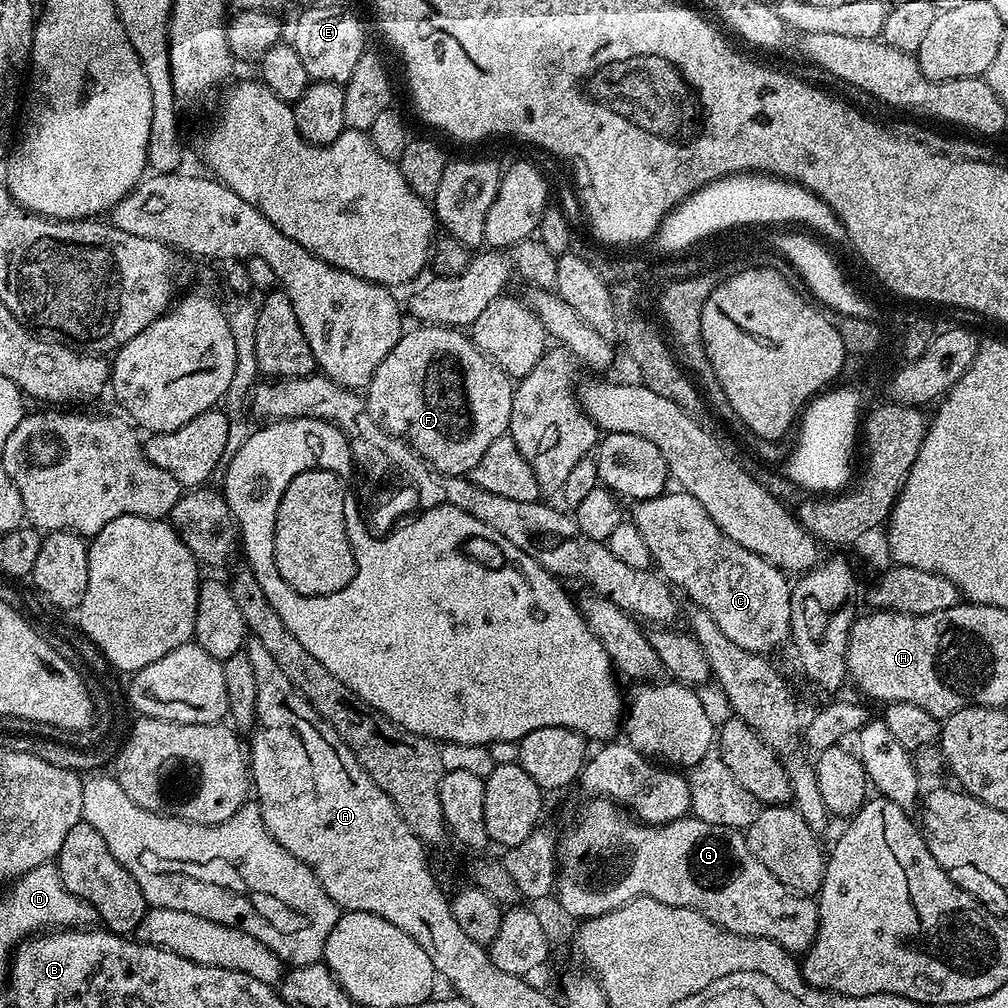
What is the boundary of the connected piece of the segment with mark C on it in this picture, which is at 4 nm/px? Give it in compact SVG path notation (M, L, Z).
M683 490L672 491L665 491L664 495L655 496L649 500L637 500L631 505L631 523L638 526L638 534L642 534L642 538L646 541L646 546L650 546L653 565L658 569L660 575L668 581L669 585L675 586L677 589L680 587L693 600L691 603L695 607L705 608L710 614L710 618L714 618L714 622L718 622L718 630L722 630L722 634L726 634L726 638L730 638L730 642L738 642L738 646L742 646L742 650L750 650L761 654L771 653L771 648L778 647L783 640L785 643L790 636L790 594L792 589L789 577L781 572L779 568L775 568L769 560L762 559L758 554L738 546L738 542L726 538L722 534L722 530L718 530L718 526L714 526L714 518L710 518L710 514L706 514L706 510L702 510L702 502L698 502L698 498L694 498L690 493Z

